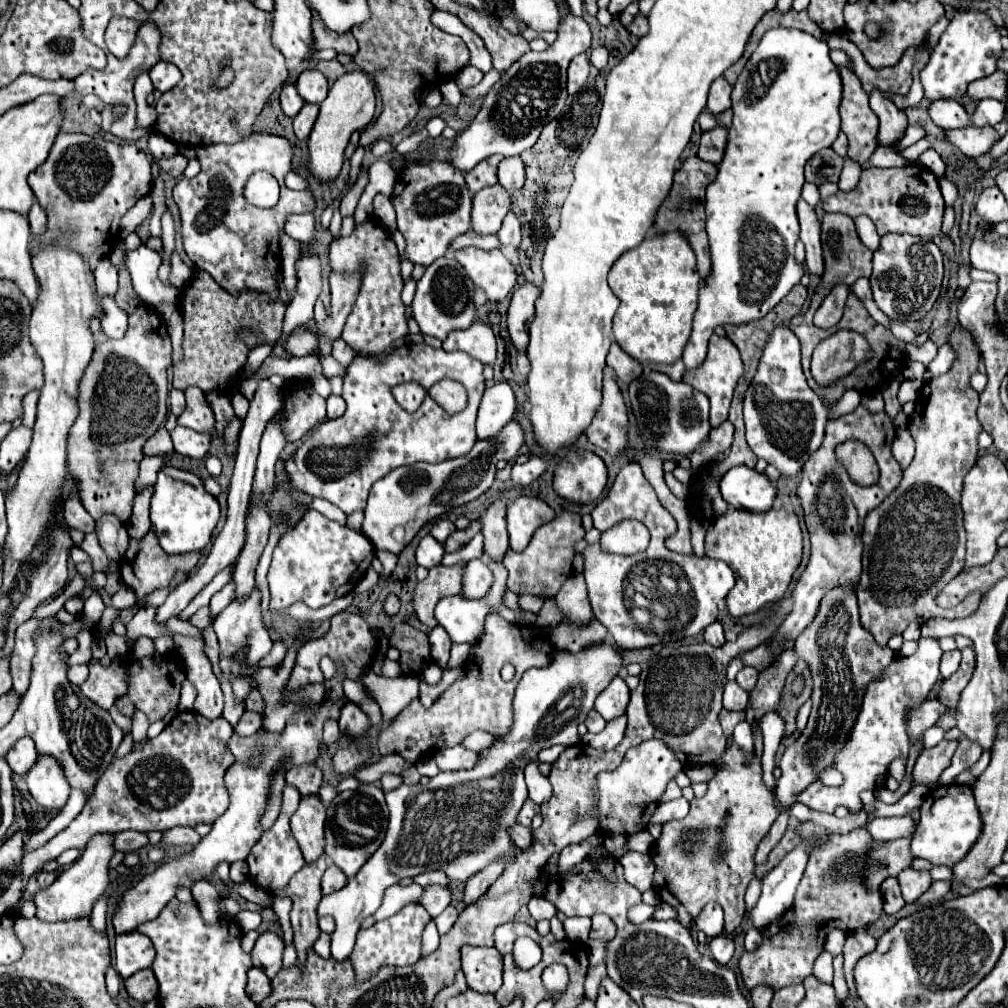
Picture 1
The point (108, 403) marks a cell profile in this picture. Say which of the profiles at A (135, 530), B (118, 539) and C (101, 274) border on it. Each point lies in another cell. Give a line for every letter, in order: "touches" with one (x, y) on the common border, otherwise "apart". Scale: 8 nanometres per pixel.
A: touches (132, 507)
B: touches (113, 515)
C: touches (117, 282)

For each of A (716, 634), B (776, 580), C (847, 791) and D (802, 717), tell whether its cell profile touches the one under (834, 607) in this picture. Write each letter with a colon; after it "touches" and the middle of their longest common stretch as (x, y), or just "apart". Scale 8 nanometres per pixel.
A: apart
B: apart
C: touches (860, 709)
D: touches (808, 718)

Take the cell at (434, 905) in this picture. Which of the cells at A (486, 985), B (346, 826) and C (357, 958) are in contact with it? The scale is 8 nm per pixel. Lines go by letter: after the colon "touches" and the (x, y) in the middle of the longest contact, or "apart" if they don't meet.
A: apart
B: apart
C: touches (425, 909)

